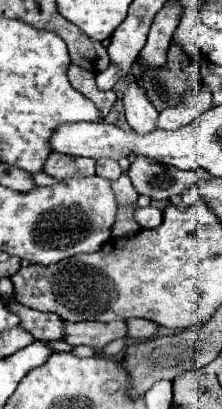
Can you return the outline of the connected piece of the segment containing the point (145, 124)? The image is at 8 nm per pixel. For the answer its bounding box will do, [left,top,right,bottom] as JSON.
[122,77,158,133]

